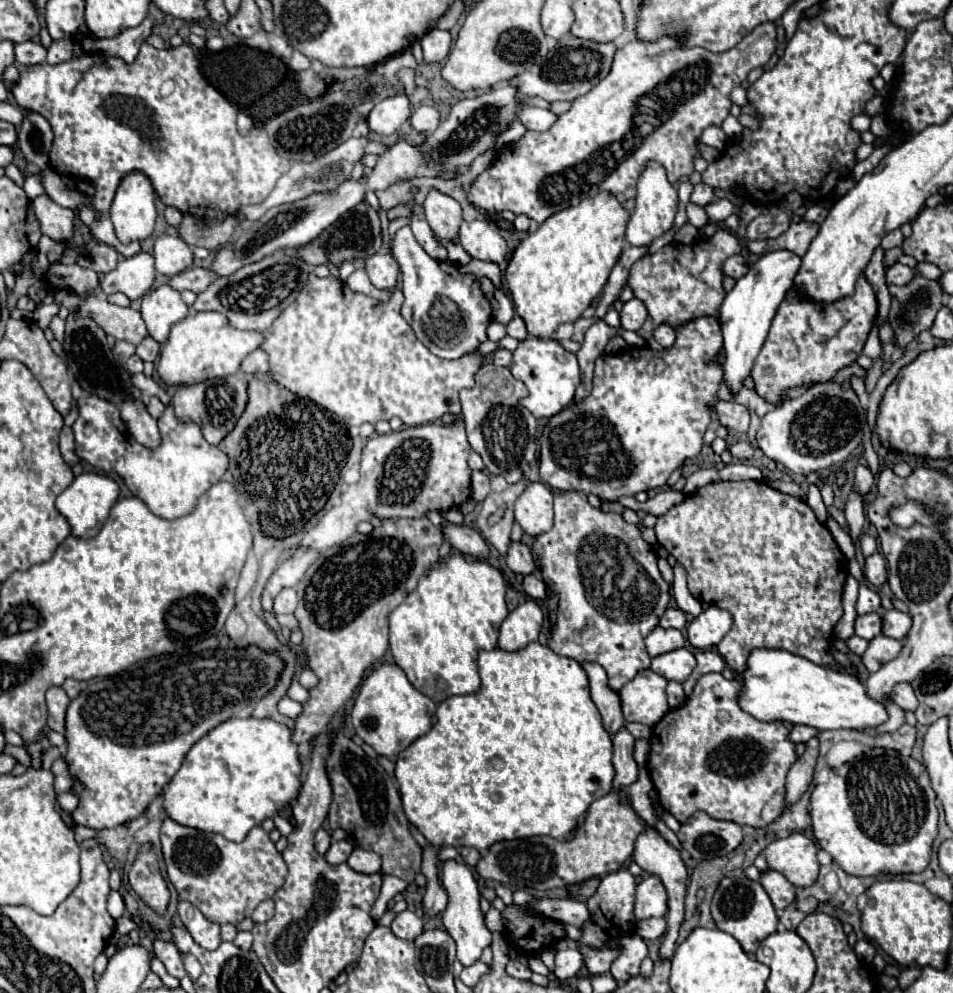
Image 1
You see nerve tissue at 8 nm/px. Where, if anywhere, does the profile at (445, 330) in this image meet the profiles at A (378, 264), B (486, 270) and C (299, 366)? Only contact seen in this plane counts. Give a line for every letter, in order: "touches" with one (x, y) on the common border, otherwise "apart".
A: touches (398, 266)
B: touches (465, 273)
C: touches (419, 339)

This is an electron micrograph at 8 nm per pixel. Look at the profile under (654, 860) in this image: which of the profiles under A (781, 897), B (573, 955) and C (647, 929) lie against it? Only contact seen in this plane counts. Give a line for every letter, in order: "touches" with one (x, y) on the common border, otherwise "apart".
A: apart
B: apart
C: touches (667, 926)

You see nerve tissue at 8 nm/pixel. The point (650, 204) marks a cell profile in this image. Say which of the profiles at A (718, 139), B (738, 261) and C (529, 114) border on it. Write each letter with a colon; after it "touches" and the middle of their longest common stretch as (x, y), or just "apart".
A: apart
B: apart
C: apart

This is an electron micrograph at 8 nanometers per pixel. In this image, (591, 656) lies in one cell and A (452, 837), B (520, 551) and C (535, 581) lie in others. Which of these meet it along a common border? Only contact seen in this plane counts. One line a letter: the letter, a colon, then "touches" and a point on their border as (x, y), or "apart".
A: touches (564, 656)
B: touches (534, 559)
C: touches (543, 582)

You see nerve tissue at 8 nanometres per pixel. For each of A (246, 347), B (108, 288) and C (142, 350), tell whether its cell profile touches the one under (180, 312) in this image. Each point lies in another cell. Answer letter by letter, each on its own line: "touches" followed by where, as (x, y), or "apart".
A: touches (173, 325)
B: touches (148, 290)
C: touches (155, 339)

